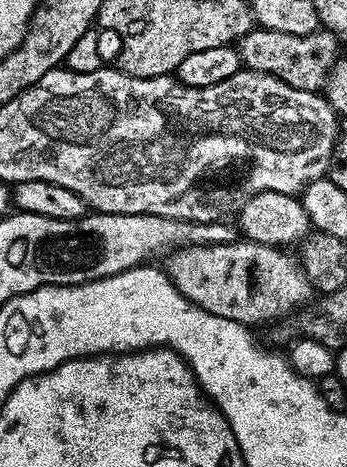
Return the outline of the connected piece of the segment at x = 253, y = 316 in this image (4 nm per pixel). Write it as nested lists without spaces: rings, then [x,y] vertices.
[[[248,239],[228,241],[222,245],[186,245],[166,256],[163,268],[178,291],[191,303],[203,307],[203,311],[211,311],[211,315],[238,321],[241,325],[256,327],[296,314],[302,307],[308,306],[314,296],[315,286],[302,269],[300,260],[285,253],[288,252],[284,248]]]

